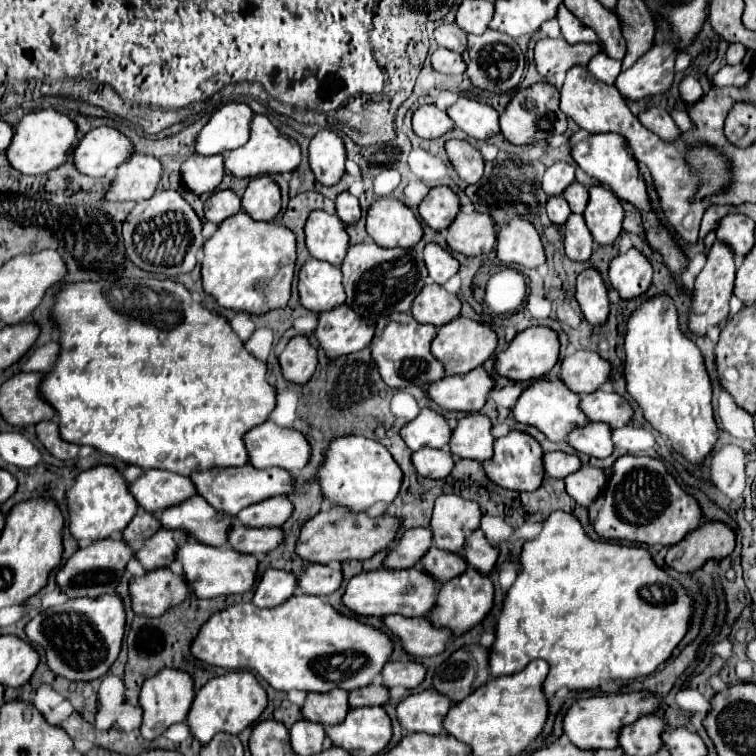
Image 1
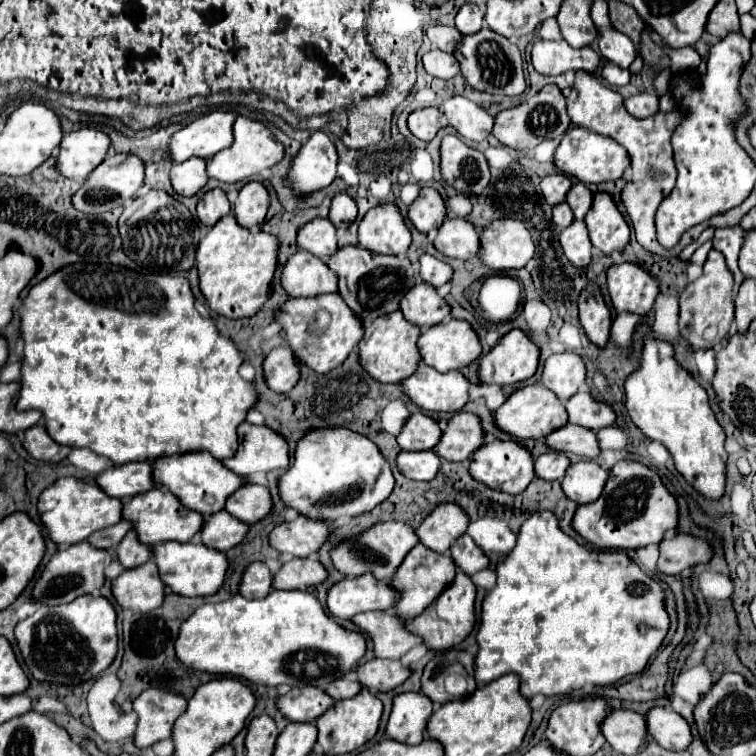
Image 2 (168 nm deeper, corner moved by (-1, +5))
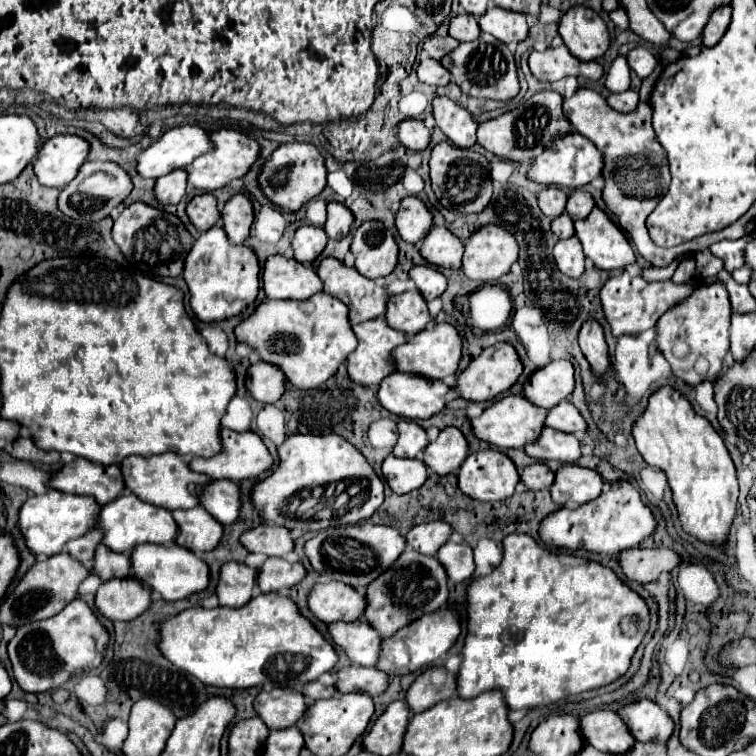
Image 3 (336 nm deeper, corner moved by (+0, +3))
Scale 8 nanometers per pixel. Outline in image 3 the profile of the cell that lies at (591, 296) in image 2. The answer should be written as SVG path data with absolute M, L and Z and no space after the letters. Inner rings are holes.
M597 321L583 323L579 331L579 347L589 361L593 375L603 377L609 371L609 351L607 351L603 329Z

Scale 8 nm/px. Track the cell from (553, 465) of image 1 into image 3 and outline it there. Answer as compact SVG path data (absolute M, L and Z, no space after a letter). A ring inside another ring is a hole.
M533 463L533 465L527 465L519 473L519 477L527 491L541 491L541 489L549 489L553 485L555 473L545 463Z

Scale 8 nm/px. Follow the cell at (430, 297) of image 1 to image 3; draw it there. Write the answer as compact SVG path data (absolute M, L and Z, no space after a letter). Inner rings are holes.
M417 289L389 297L385 319L393 329L403 331L407 335L415 335L423 331L431 321L427 313L427 303Z

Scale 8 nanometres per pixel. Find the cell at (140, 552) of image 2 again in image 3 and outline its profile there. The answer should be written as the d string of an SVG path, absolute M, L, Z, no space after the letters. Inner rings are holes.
M105 545L95 549L91 573L101 577L101 581L109 581L113 577L129 577L129 557L113 553Z

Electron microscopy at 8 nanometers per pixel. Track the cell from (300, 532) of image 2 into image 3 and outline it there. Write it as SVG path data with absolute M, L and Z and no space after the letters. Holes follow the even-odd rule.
M259 525L255 529L245 531L239 537L239 543L249 553L263 553L263 555L277 555L283 557L293 551L293 537L287 529L273 527L273 525Z

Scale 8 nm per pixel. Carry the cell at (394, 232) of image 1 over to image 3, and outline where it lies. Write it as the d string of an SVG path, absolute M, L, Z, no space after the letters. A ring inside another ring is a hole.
M367 221L355 231L351 253L355 257L355 269L369 279L387 277L397 265L395 237L381 221Z

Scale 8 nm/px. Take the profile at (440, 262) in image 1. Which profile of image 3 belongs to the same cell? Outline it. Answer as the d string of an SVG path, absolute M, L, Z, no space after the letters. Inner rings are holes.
M427 265L413 267L409 271L409 277L417 285L417 289L421 291L425 301L431 301L431 299L439 297L445 291L445 287L447 287L447 279L439 271L435 271L435 269L427 267Z

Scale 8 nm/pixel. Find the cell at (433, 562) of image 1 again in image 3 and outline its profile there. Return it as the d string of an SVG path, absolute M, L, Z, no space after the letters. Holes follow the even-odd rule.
M405 549L405 553L399 555L399 559L381 573L371 585L367 585L365 593L365 613L363 617L367 623L375 627L375 631L381 635L381 639L387 639L395 635L399 629L405 625L413 623L425 613L433 613L441 609L449 599L449 589L447 589L447 573L443 565L439 565L437 557L433 555L421 555L415 549Z

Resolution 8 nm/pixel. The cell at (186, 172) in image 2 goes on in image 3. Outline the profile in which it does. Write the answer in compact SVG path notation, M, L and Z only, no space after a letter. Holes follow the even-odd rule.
M177 169L159 177L155 181L153 193L161 205L177 205L187 193L187 173L183 169Z

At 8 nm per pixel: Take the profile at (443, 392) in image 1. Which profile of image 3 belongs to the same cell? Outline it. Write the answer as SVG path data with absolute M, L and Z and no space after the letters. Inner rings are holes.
M391 373L381 381L377 401L393 415L415 421L443 411L447 391L449 387L443 381L431 381L411 373Z

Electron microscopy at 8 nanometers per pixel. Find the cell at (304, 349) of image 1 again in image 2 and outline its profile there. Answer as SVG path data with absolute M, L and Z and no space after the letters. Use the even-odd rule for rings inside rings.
M276 347L264 359L264 377L272 391L288 393L300 381L300 363L288 347Z

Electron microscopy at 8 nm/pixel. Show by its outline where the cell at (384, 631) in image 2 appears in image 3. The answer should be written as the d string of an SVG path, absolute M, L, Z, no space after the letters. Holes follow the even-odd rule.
M357 619L353 623L329 623L329 635L333 645L341 647L351 663L361 667L373 667L379 657L381 639L379 633L365 621Z

